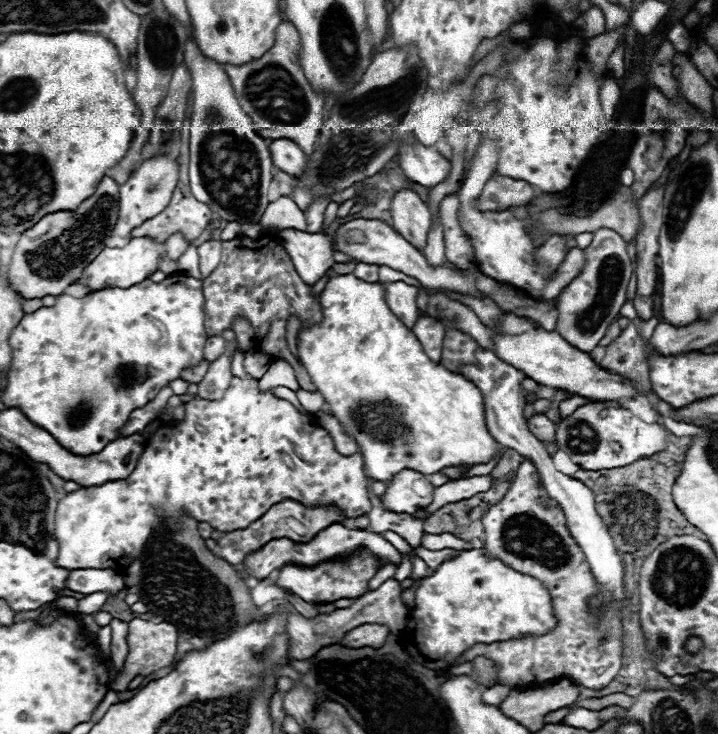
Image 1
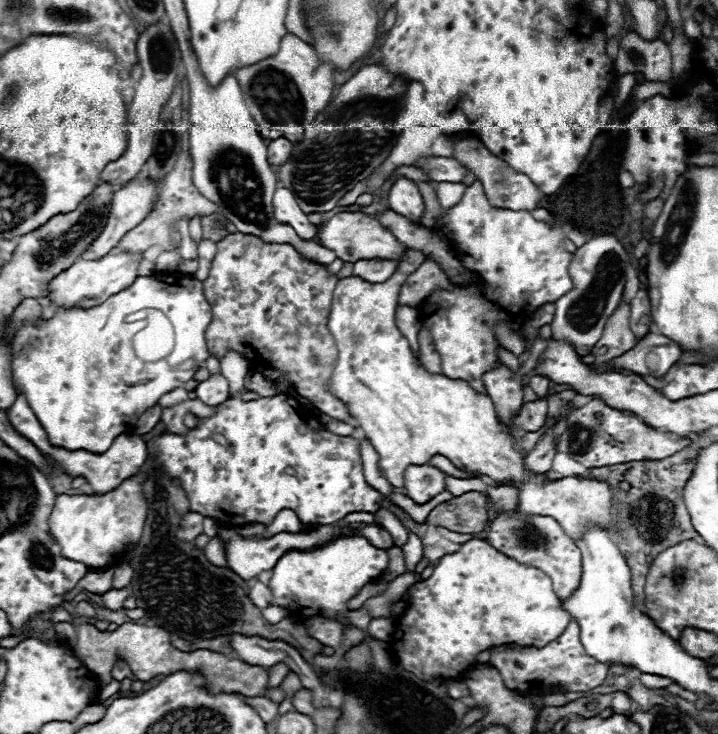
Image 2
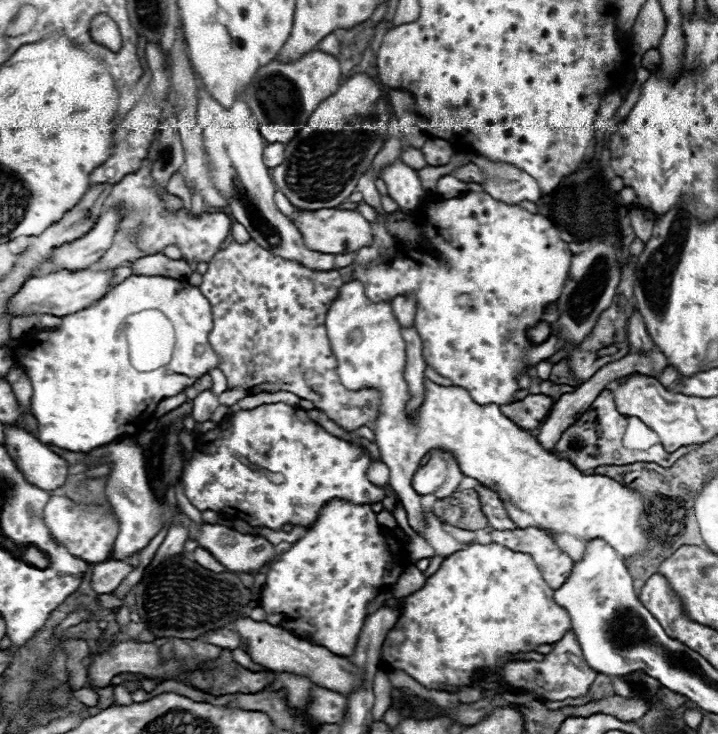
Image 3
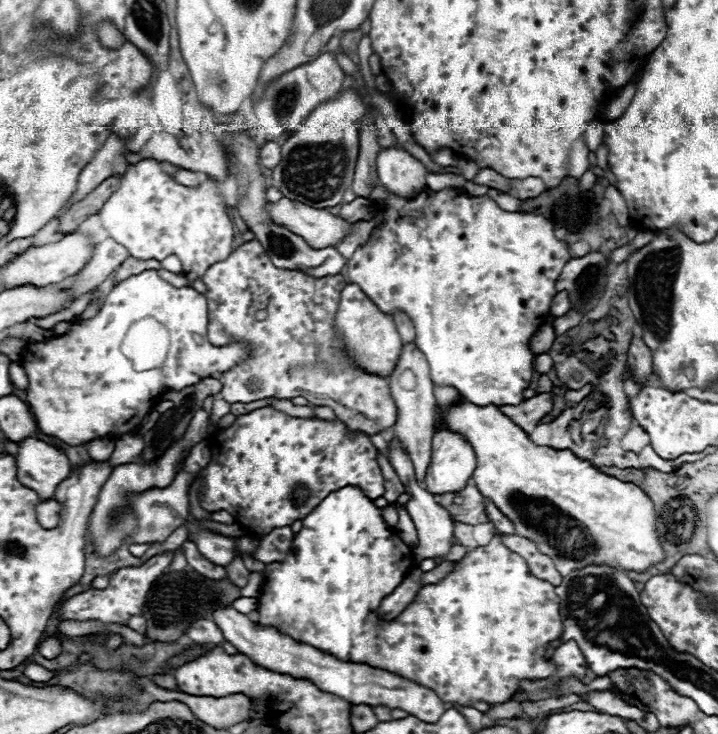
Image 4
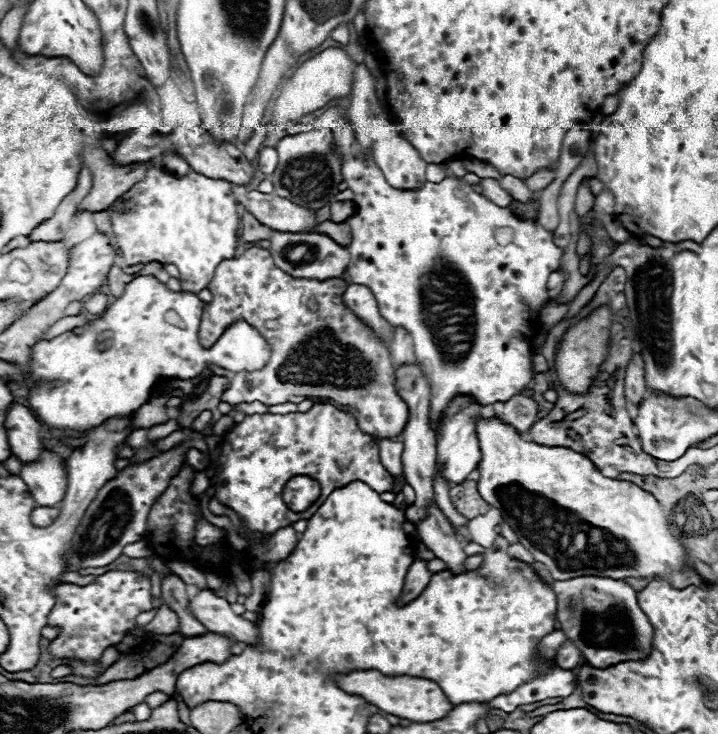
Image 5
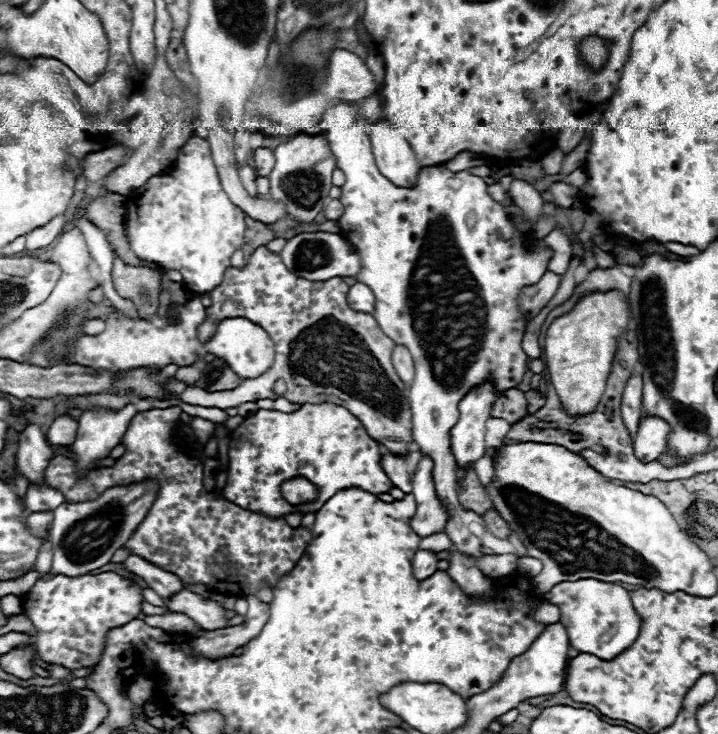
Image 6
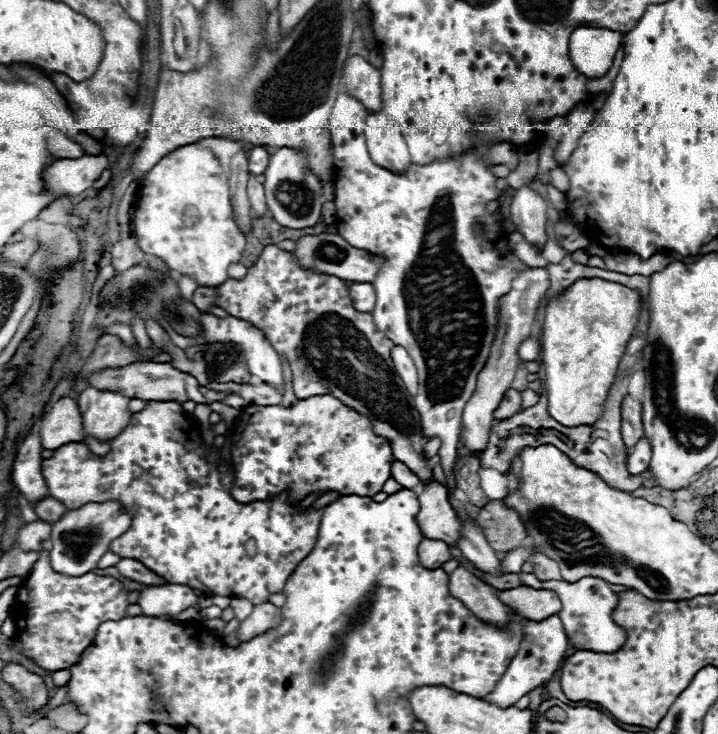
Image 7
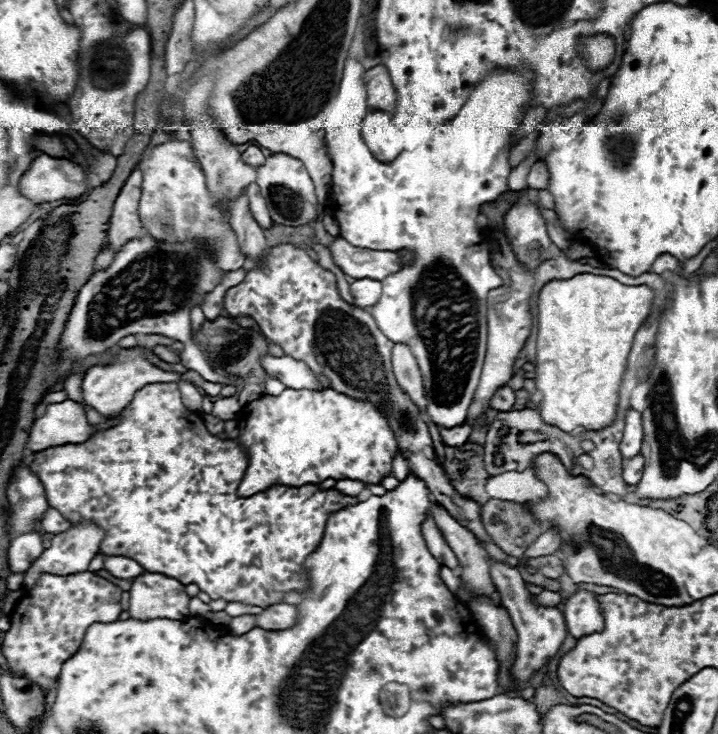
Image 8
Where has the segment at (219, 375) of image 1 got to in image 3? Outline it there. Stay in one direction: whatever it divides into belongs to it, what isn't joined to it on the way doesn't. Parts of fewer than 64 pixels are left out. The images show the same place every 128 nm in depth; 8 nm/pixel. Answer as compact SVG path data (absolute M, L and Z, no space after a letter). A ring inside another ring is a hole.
M204 390L200 392L200 396L196 396L194 400L194 408L192 408L192 416L196 422L206 422L210 420L210 414L218 408L218 396L212 390Z

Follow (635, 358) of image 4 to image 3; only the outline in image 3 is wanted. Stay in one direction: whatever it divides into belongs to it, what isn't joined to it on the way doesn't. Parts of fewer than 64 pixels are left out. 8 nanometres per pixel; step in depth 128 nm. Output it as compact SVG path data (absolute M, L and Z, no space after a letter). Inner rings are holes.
M634 308L630 320L628 320L628 340L630 340L630 348L632 350L640 350L640 352L650 352L654 342L646 330L644 318L640 316L638 308Z

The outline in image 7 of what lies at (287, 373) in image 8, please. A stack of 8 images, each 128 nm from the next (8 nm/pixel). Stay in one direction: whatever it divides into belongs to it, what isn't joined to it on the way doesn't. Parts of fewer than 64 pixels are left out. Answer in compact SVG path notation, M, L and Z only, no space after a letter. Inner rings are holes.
M200 312L200 324L202 324L202 338L206 342L222 342L222 344L236 344L246 360L246 366L250 370L252 376L256 376L258 380L262 382L268 382L268 384L284 384L282 380L282 366L280 366L280 360L278 360L278 354L276 350L272 348L272 344L268 342L268 338L264 336L264 332L260 328L256 328L254 324L246 322L246 320L240 320L240 318L234 318L234 316L226 316L226 318L218 318L214 314L206 314L206 312Z

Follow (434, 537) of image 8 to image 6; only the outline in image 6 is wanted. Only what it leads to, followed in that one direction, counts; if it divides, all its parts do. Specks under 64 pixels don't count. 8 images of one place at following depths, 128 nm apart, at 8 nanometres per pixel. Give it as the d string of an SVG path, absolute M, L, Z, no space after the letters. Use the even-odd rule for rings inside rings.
M418 550L412 558L412 572L416 580L426 580L428 576L432 576L438 568L436 568L436 552L432 550Z

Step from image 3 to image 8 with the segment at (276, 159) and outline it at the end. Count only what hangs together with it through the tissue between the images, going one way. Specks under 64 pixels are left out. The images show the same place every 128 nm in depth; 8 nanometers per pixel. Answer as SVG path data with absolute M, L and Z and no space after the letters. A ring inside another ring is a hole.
M250 146L244 154L242 154L242 160L248 164L248 166L254 166L254 168L258 168L260 164L264 164L264 160L266 160L266 156L262 154L262 150L258 148L258 146Z

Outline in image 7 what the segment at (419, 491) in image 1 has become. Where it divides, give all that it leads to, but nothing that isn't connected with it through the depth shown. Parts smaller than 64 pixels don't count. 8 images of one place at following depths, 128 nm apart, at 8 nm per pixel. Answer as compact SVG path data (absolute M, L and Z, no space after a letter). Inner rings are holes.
M530 268L530 270L525 270L517 275L517 278L512 281L510 294L502 296L498 302L500 322L498 322L498 332L496 332L494 344L492 344L492 352L488 356L486 366L482 368L482 372L478 376L476 392L472 394L472 398L468 400L468 404L464 406L464 412L462 412L462 434L460 434L460 438L462 438L462 444L470 452L480 452L488 444L490 422L494 420L492 412L498 408L500 400L504 398L504 392L510 388L510 384L514 380L514 374L516 374L516 368L518 368L518 362L520 362L520 358L516 356L516 350L518 350L520 342L530 336L532 324L534 324L534 318L536 318L536 310L538 310L540 302L546 298L548 288L550 288L548 270Z

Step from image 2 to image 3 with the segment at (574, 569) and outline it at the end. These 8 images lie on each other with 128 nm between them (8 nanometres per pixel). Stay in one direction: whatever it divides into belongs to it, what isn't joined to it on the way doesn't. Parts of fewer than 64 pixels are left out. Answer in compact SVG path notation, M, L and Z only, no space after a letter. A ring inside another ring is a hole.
M544 528L492 530L492 542L506 546L512 552L530 554L536 560L548 586L554 590L568 580L574 568L572 558L556 546L554 538Z

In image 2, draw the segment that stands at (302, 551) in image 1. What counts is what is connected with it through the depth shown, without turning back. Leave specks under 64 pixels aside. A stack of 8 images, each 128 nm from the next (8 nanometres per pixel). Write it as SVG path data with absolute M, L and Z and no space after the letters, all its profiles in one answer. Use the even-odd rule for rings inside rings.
M324 524L324 526L318 526L318 528L310 528L306 532L300 532L296 536L292 534L276 534L272 538L242 538L234 532L234 528L230 526L220 526L218 528L218 534L226 540L226 558L228 558L228 568L232 568L240 578L244 580L252 580L256 578L260 572L264 570L272 570L276 566L276 562L286 554L286 552L292 552L292 550L312 550L316 546L322 546L342 534L352 534L354 530L352 528L342 528L342 526L332 526L332 524ZM366 526L366 528L360 530L360 534L366 536L366 538L370 540L370 544L374 544L376 548L384 548L384 550L388 550L388 548L394 546L390 534L388 534L384 528L380 528L380 526Z

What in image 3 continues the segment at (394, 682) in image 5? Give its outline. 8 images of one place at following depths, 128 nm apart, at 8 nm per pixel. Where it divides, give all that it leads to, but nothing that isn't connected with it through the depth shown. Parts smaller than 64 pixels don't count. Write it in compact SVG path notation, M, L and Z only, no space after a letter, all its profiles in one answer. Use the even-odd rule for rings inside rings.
M240 618L230 626L230 630L238 632L246 640L248 654L252 656L252 660L256 664L266 666L272 672L290 672L290 674L308 676L314 684L324 686L334 692L340 692L340 694L352 692L352 688L358 684L358 670L346 658L336 656L322 646L314 646L302 638L296 638L294 634L286 632L284 628L272 626L268 622L254 622L250 618Z

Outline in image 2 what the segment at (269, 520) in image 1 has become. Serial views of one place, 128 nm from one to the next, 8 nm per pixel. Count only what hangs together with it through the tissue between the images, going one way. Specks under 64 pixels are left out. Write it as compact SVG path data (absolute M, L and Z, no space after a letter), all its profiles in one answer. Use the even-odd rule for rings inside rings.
M284 508L284 510L280 510L278 514L276 514L276 518L270 522L270 524L266 524L266 538L270 538L270 536L276 536L276 534L280 534L280 532L292 532L292 534L298 534L298 532L302 532L304 530L304 524L300 522L300 518L296 516L296 512L292 512L290 508ZM214 536L210 542L208 542L208 546L204 548L204 554L206 554L206 558L212 562L212 564L216 564L216 566L226 566L228 562L226 562L226 550L224 550L224 540L222 540L222 536Z

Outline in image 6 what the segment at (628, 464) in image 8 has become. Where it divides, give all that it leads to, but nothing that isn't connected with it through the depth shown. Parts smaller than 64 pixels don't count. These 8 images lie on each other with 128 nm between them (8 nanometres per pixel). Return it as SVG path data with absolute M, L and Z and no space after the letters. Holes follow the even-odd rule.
M644 416L634 438L634 452L642 462L658 460L668 448L670 426L658 416Z

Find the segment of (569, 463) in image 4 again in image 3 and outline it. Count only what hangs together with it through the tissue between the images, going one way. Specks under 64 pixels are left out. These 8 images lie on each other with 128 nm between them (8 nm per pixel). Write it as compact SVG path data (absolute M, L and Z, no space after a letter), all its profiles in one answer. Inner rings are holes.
M358 280L346 282L340 286L336 300L332 302L328 314L326 314L326 330L330 338L332 352L338 360L338 376L340 382L348 390L360 390L360 388L374 388L380 394L380 408L378 418L372 424L374 430L374 444L380 450L382 462L390 470L390 486L398 494L410 526L420 534L424 530L424 510L420 506L420 496L412 488L412 476L420 468L420 460L436 448L448 450L464 476L470 476L478 480L480 484L496 490L506 506L508 516L518 528L528 526L542 526L552 530L552 536L562 552L572 556L574 562L578 562L584 554L584 548L590 540L602 538L608 542L616 552L620 552L622 558L630 558L642 550L646 550L648 534L640 526L640 516L644 516L644 502L638 492L618 484L616 480L608 476L598 474L582 474L572 462L558 458L552 452L546 452L534 436L530 436L526 430L518 428L512 420L508 420L496 404L476 404L470 394L460 386L438 386L432 380L424 380L424 400L422 406L414 416L408 416L406 402L412 398L408 384L404 380L404 368L406 368L406 346L400 334L400 324L396 324L396 316L392 316L392 304L372 304L368 296L364 294L364 284Z

